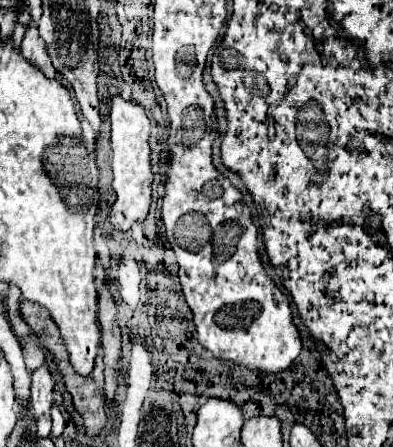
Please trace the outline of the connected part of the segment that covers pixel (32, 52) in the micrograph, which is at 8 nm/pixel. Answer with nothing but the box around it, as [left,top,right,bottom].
[20,20,56,78]

